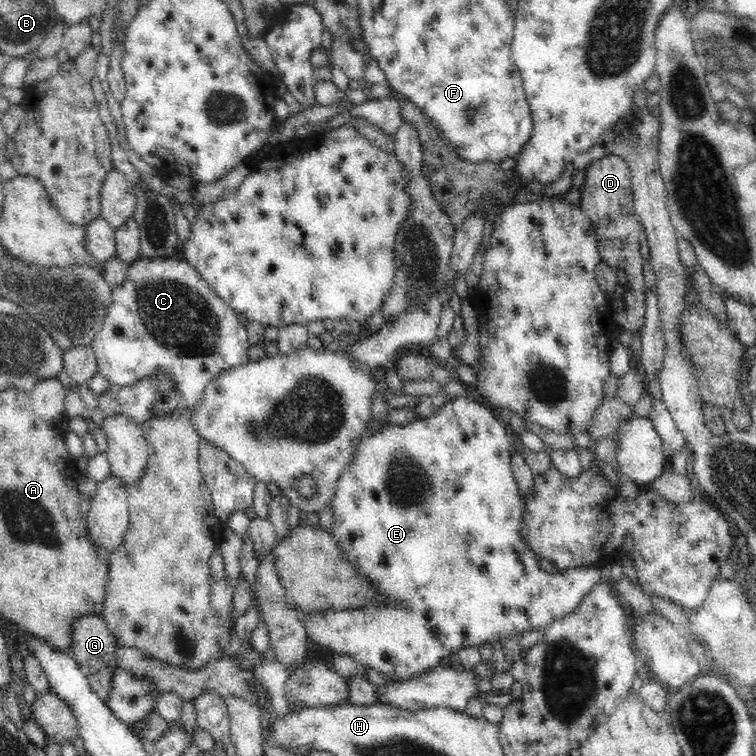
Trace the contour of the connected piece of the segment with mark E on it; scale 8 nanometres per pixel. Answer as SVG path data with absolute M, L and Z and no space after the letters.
M465 396L448 399L430 418L416 419L404 426L398 426L398 424L386 426L385 424L378 432L364 437L360 442L360 450L356 452L356 460L352 461L352 468L340 478L336 488L331 502L333 523L329 531L336 543L344 549L348 559L358 560L359 570L362 570L371 582L375 582L379 590L382 590L384 594L390 594L391 598L402 599L403 602L407 602L407 606L402 609L396 609L396 605L388 605L355 611L328 611L322 617L304 614L301 620L305 624L310 640L314 644L329 647L338 655L351 656L359 665L383 672L388 676L407 679L438 668L452 652L460 652L482 644L493 644L506 637L519 637L521 632L547 626L576 610L582 598L590 592L590 588L602 581L601 566L570 569L566 573L560 571L548 573L540 568L536 554L521 537L521 506L524 503L524 497L520 494L512 473L512 465L510 465L514 448L511 442L508 442L508 433L505 426L501 424L498 413L484 407L475 398Z

